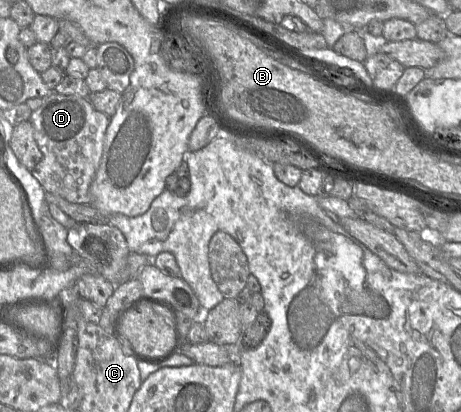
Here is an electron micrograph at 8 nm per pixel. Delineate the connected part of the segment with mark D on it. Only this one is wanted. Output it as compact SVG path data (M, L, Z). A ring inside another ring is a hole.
M53 90L43 98L41 106L32 112L29 121L33 125L35 140L42 153L40 162L31 170L32 175L46 192L58 195L71 203L90 204L90 186L103 154L105 133L110 117L97 111L88 98L61 95Z

